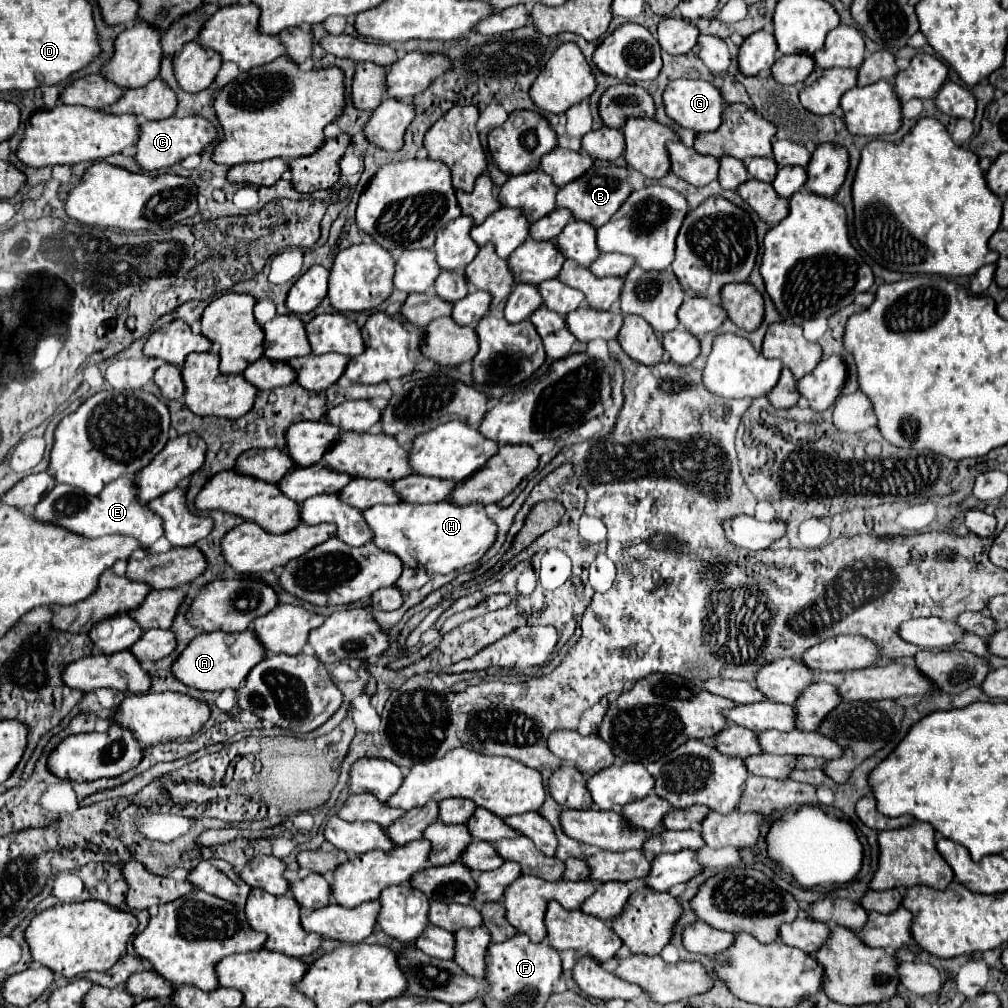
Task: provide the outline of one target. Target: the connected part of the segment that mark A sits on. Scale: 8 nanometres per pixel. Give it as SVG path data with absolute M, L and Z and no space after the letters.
M246 629L242 633L224 633L224 631L202 633L190 641L190 645L172 665L172 673L182 683L204 691L238 689L240 683L248 677L250 669L256 667L256 663L260 663L266 657L264 651L266 651L264 645L258 641L252 629Z

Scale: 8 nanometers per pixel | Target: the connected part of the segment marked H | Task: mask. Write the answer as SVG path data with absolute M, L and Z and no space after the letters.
M450 501L432 505L374 505L364 511L374 531L374 545L400 557L406 567L424 567L428 573L450 573L482 559L498 535L496 523L486 515L484 505L456 505Z

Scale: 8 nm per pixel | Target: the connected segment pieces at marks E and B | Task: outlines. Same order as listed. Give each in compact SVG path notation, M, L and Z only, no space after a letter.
M118 477L100 493L100 497L88 497L82 489L70 487L70 485L56 485L34 509L34 517L40 521L48 521L60 527L66 527L70 531L76 531L78 535L84 537L100 537L108 533L124 533L136 537L146 549L158 541L164 531L162 531L162 519L148 509L148 505L142 505L136 499L136 485L134 479L130 477Z
M596 165L576 181L562 187L556 195L556 205L566 207L572 211L574 219L582 219L586 223L592 223L596 229L602 227L630 197L632 187L628 183L628 169L616 167L616 165Z

